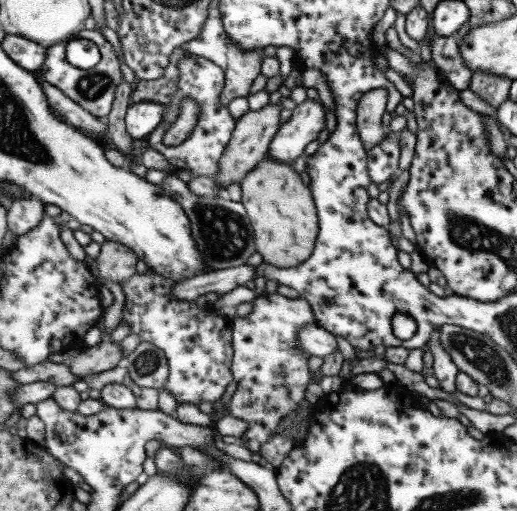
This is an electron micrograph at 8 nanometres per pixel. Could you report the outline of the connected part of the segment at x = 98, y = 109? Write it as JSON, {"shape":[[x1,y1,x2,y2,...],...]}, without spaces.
{"shape":[[84,28,78,32,76,36,72,37,72,39,89,39,93,41,99,47,101,61,90,70,73,67,66,61,67,42,62,41,47,47,48,51,46,52,44,64,38,73,40,73,43,79,46,79,50,85,57,87,64,95,78,103,80,107,86,109,86,111,97,118,104,120,112,109,116,87,122,83,122,69,120,69,118,55,112,44,110,44,110,42,104,38,102,32,96,30,96,28,92,30]]}

